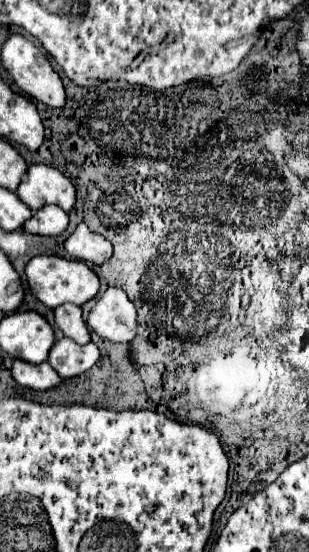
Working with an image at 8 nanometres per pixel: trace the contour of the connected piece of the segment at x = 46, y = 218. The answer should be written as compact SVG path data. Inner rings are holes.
M44 205L22 225L24 231L36 235L60 235L66 227L68 227L68 215L64 209L56 205Z

